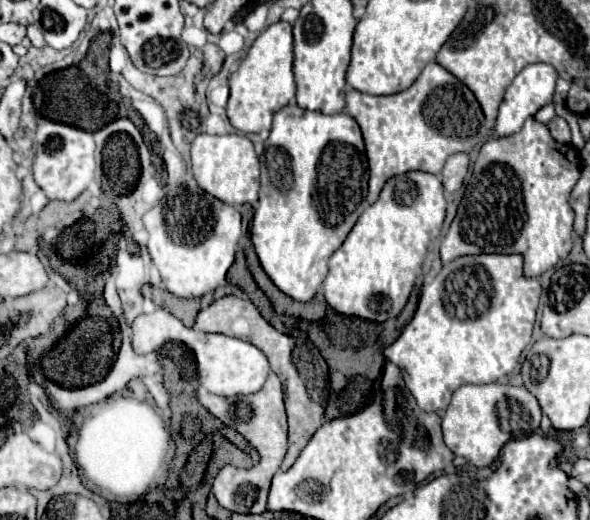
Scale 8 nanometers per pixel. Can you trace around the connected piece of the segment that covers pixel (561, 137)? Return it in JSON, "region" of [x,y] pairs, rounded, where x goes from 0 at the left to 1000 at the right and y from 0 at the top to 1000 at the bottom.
{"region":[[[939,225],[932,237],[929,237],[929,248],[936,256],[936,263],[949,275],[966,275],[966,244],[963,237],[953,229],[953,225]]]}

